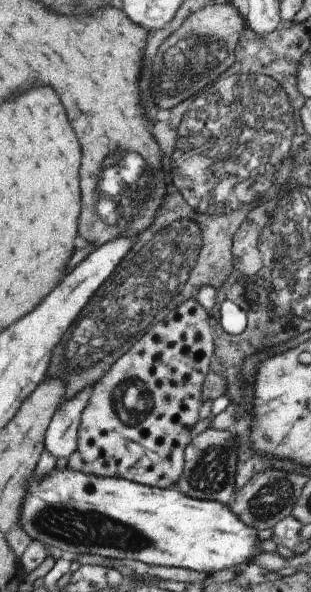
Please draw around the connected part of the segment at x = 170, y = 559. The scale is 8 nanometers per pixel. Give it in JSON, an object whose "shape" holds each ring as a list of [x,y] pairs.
{"shape":[[[69,465],[65,469],[53,469],[49,475],[45,475],[43,479],[33,479],[31,481],[31,491],[27,495],[27,503],[23,505],[23,519],[21,519],[21,529],[25,533],[31,535],[33,541],[39,541],[41,545],[49,545],[55,547],[55,549],[61,549],[63,553],[71,553],[71,555],[101,555],[101,557],[107,557],[111,561],[141,561],[145,565],[157,565],[157,567],[177,567],[177,569],[189,569],[189,571],[197,571],[197,573],[217,573],[217,571],[227,571],[227,569],[243,569],[247,565],[251,565],[251,561],[261,555],[257,553],[257,547],[259,543],[259,537],[257,537],[257,529],[247,525],[229,505],[223,505],[219,501],[201,501],[201,499],[193,499],[189,495],[185,495],[183,491],[179,491],[177,487],[175,489],[159,489],[159,487],[147,487],[147,485],[141,485],[141,483],[133,483],[129,479],[119,479],[119,477],[97,477],[97,475],[89,475],[89,473],[83,473],[83,471],[73,471],[69,469]]]}

